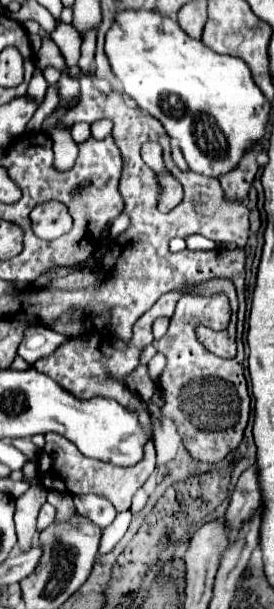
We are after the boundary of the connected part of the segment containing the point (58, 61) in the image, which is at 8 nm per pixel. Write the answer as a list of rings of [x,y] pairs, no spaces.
[[[42,36],[42,45],[36,54],[36,65],[43,71],[49,66],[52,66],[59,71],[67,68],[65,60],[57,45],[53,42],[51,37]]]

